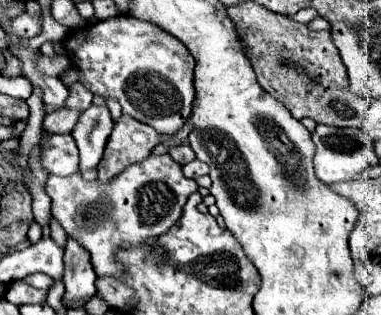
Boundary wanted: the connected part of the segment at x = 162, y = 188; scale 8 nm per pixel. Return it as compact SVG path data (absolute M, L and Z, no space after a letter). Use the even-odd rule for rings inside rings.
M168 153L146 157L142 163L130 165L110 183L84 181L80 173L70 177L48 177L44 185L52 199L52 215L64 231L80 241L92 255L92 265L98 275L120 277L122 269L114 261L118 247L142 245L148 237L162 235L182 215L182 207L190 193L198 191L198 183L182 175L182 165Z

